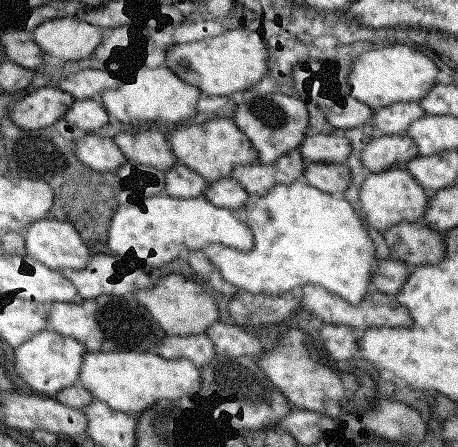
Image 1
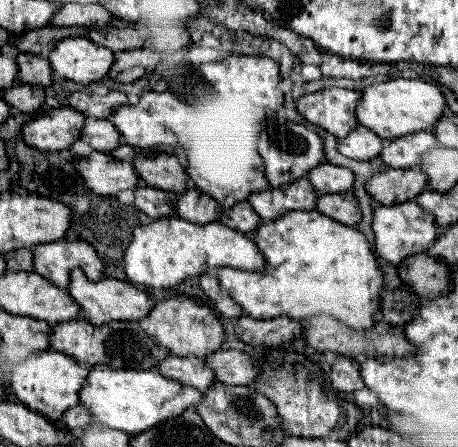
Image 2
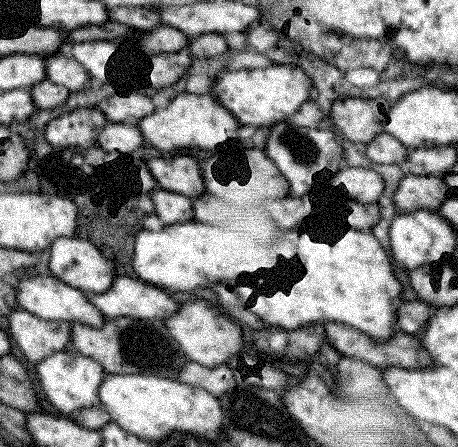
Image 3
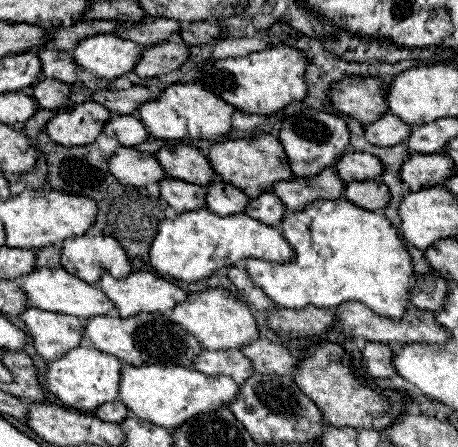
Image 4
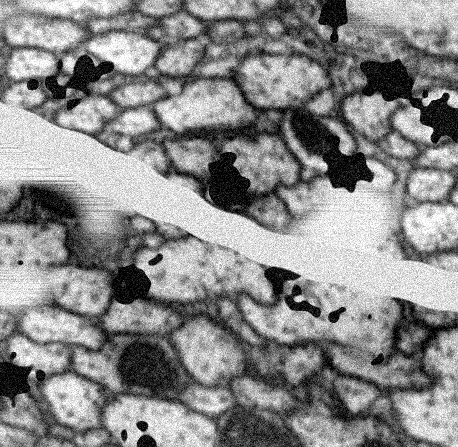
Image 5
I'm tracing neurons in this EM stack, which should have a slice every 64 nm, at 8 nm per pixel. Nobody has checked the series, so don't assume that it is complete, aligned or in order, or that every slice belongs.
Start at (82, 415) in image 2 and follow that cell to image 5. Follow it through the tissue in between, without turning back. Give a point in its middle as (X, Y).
(94, 440)

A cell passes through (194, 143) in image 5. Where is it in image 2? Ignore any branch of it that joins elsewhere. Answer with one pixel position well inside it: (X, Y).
(165, 172)

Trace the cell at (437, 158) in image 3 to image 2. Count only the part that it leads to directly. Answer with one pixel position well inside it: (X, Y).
(405, 153)

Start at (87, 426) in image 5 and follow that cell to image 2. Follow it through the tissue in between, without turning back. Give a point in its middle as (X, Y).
(48, 382)

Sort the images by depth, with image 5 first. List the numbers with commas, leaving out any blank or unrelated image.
5, 3, 1, 4, 2

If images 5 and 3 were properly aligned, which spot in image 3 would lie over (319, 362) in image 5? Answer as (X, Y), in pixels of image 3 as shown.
(326, 345)

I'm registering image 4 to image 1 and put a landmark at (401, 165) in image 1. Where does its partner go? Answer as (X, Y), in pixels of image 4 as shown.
(447, 183)

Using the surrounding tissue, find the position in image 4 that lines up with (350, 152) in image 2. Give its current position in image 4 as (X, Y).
(371, 139)

